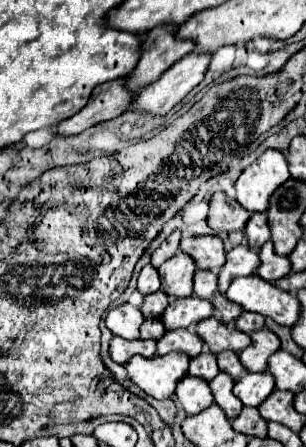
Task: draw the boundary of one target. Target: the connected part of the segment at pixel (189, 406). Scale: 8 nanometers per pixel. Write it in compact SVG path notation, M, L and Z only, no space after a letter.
M191 375L183 377L183 381L179 381L175 397L183 405L187 415L195 415L195 413L207 409L209 405L213 405L213 401L215 401L215 397L211 395L209 381L203 381L203 377L191 377Z

